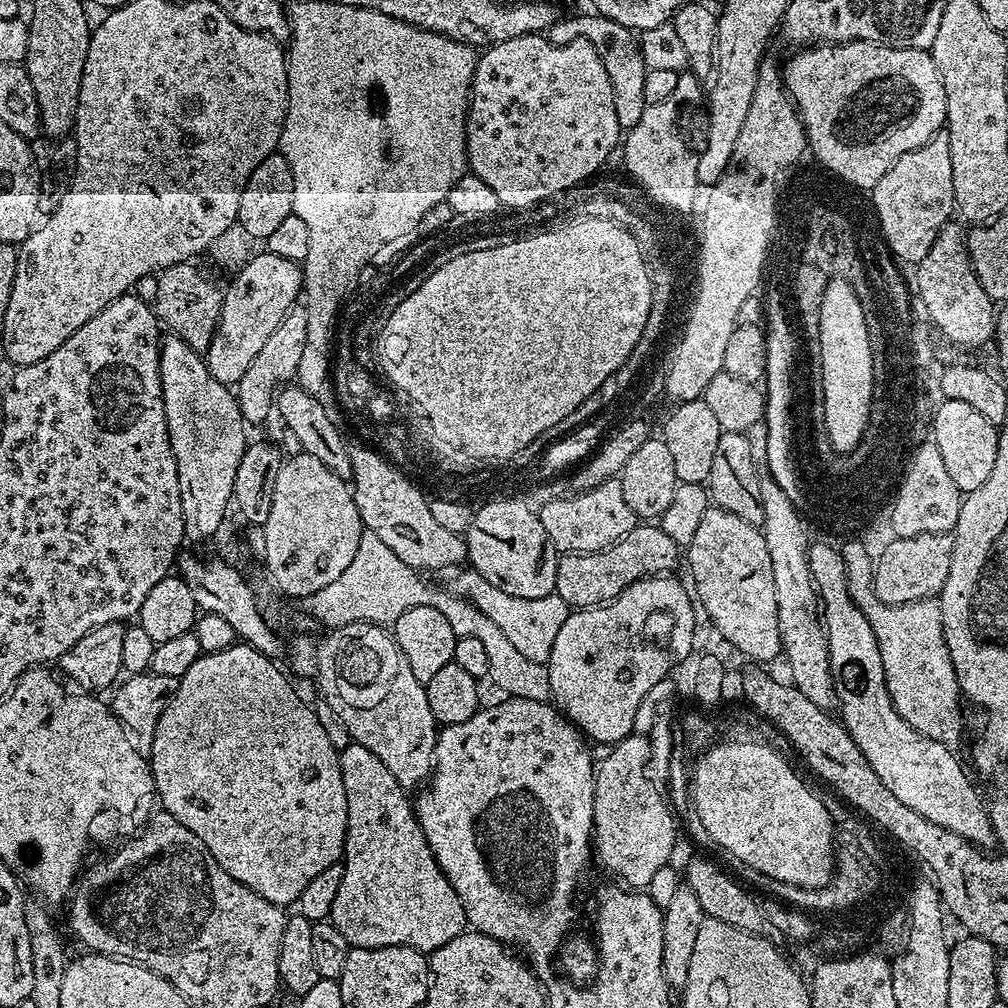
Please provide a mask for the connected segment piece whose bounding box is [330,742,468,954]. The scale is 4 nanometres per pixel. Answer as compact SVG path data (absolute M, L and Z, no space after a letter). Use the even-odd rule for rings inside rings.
M348 742L345 748L339 749L339 754L342 786L346 786L348 825L342 857L342 886L338 886L338 895L334 898L331 924L353 948L406 946L430 954L438 950L438 946L446 946L450 938L458 938L458 934L466 931L468 919L458 894L454 894L454 886L450 886L426 842L426 834L422 834L409 793L400 785L398 778L382 766L382 761L366 750L366 746Z

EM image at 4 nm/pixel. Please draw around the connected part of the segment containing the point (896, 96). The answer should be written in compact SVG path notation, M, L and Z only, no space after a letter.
M851 40L845 44L821 43L819 46L808 46L797 52L800 53L788 65L783 65L784 86L803 120L806 144L807 147L812 147L812 152L816 155L815 163L824 170L827 166L832 165L831 175L833 177L847 176L848 183L853 187L861 190L871 190L882 178L882 174L886 174L886 170L890 170L890 166L894 166L894 162L898 162L898 158L902 154L906 154L910 150L918 150L918 146L922 146L931 136L935 136L937 132L945 127L948 119L946 114L946 90L942 86L938 66L934 66L932 61L931 51L922 48L889 48L886 44L873 44L870 40Z

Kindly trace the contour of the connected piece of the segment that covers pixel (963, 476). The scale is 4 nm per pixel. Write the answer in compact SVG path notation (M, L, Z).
M941 399L935 405L934 415L931 417L930 436L938 446L942 454L942 462L946 462L946 470L950 478L954 478L954 486L960 488L961 493L967 494L978 490L986 478L990 478L990 470L994 470L994 458L998 458L998 438L1000 433L997 425L990 423L978 411L974 410L969 403L958 402L957 400Z

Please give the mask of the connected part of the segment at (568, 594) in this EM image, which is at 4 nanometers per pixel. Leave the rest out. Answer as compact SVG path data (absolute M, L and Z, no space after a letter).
M652 522L637 523L626 538L619 540L617 544L603 548L600 552L566 552L556 561L556 591L564 599L570 609L592 608L596 604L607 604L629 584L635 580L643 580L645 576L659 576L673 571L672 567L682 560L682 548L670 538L670 535L663 532L662 528Z

